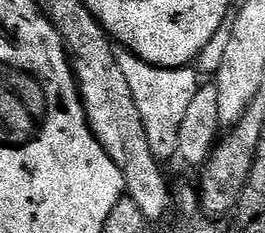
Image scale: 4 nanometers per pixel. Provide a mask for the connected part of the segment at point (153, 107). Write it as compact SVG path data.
M127 50L117 51L118 66L122 66L122 74L126 82L130 82L130 94L134 94L134 102L138 105L138 114L142 114L142 126L146 126L146 139L150 142L150 150L154 150L156 159L167 162L178 153L178 130L182 130L182 114L190 106L198 87L198 72L195 67L159 68L147 64L142 58Z

